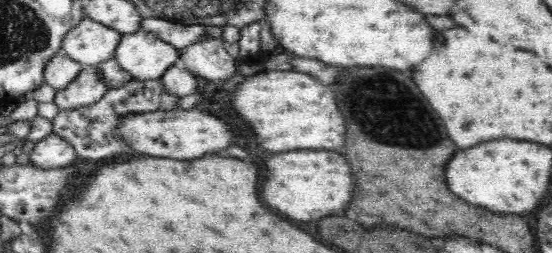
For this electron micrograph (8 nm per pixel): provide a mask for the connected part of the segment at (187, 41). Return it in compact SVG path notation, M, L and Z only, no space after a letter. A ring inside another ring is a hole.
M146 17L142 22L144 30L157 32L160 38L171 42L176 48L186 48L202 42L208 34L208 23L172 22L169 19Z

